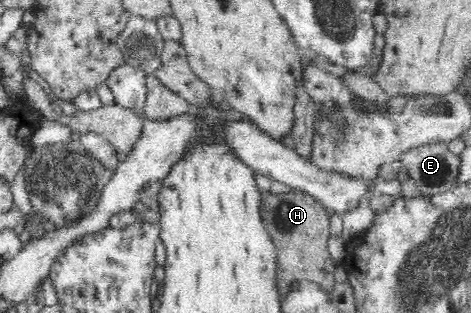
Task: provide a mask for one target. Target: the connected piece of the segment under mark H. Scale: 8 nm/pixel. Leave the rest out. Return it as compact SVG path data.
M299 191L277 195L264 192L261 205L264 225L277 249L276 280L279 293L285 295L291 284L300 279L317 282L323 291L330 291L334 284L334 270L338 270L338 265L331 260L330 250L327 250L326 240L331 235L330 211Z

